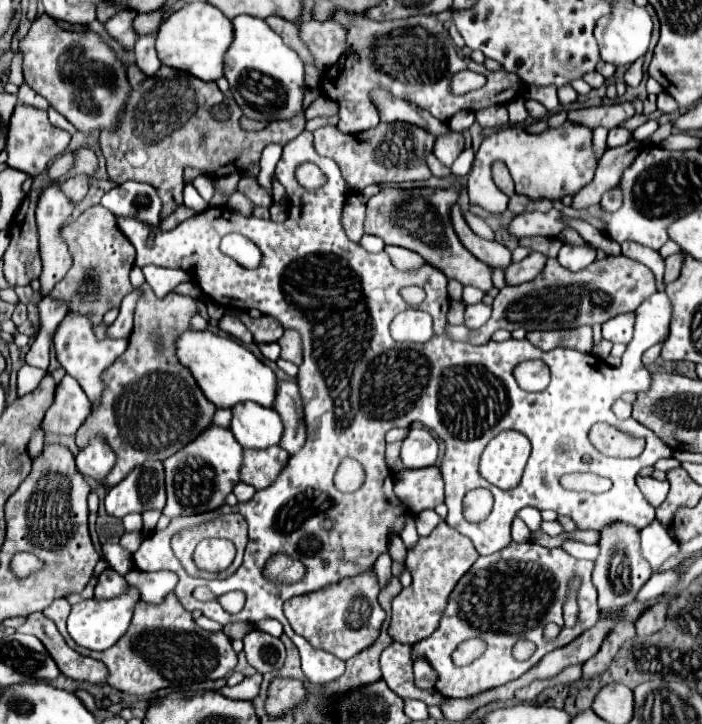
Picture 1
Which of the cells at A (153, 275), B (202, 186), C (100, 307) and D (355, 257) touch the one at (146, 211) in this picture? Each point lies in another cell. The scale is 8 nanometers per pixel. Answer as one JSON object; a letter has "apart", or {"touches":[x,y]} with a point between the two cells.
{"A":"apart","B":"apart","C":{"touches":[107,209]},"D":{"touches":[137,218]}}

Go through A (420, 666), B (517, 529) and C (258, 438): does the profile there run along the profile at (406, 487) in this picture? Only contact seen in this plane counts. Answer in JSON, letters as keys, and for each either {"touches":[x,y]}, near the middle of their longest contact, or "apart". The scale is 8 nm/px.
{"A":"apart","B":"apart","C":"apart"}

